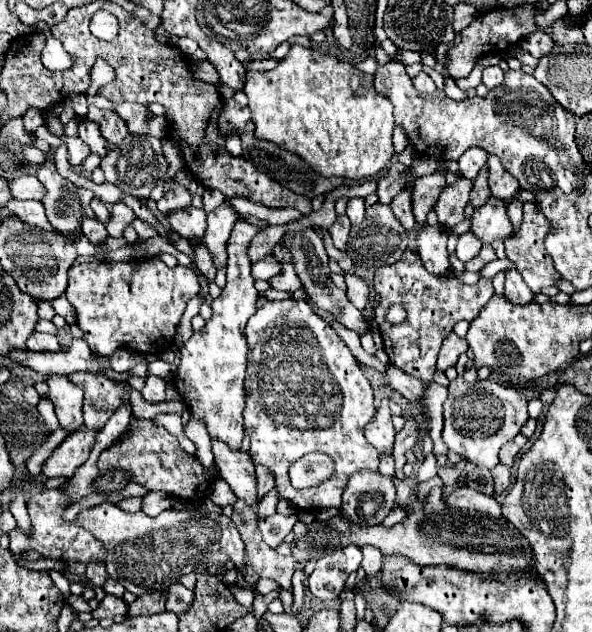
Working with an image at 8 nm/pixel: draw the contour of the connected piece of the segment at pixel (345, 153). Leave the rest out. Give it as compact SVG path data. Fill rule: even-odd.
M293 45L285 59L271 71L249 71L245 81L245 95L249 99L249 109L253 111L255 137L261 141L271 141L281 149L289 149L299 155L315 173L323 177L343 177L343 179L369 179L377 177L393 159L393 105L387 97L379 95L369 83L371 77L357 71L349 63L341 63L331 53L319 49L305 49Z

